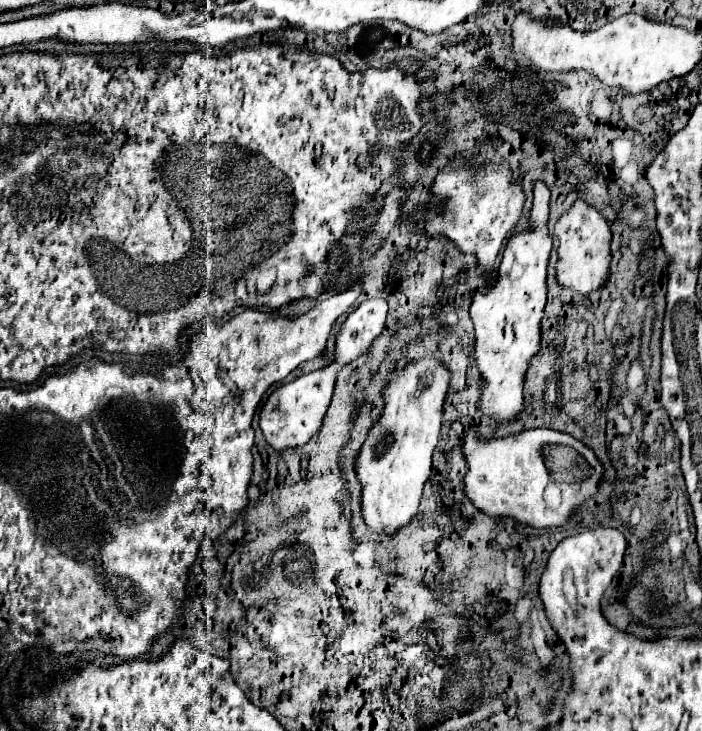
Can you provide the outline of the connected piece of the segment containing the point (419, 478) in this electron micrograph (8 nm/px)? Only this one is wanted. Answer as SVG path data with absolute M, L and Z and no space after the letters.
M426 358L422 362L408 364L406 368L392 372L392 380L384 390L386 406L382 412L382 418L370 430L356 458L356 472L362 484L362 512L370 528L382 528L386 534L392 534L398 528L406 526L416 516L418 502L422 498L422 490L432 468L432 452L436 448L438 434L440 434L442 404L448 394L448 382L450 382L450 372L434 358Z

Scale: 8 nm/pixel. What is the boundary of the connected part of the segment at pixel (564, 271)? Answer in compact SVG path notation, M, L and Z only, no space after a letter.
M576 200L570 210L566 210L556 226L554 226L554 238L558 244L558 262L556 262L556 280L560 288L574 290L582 296L604 288L608 284L610 274L610 244L612 244L612 230L608 220L590 204L584 200Z

